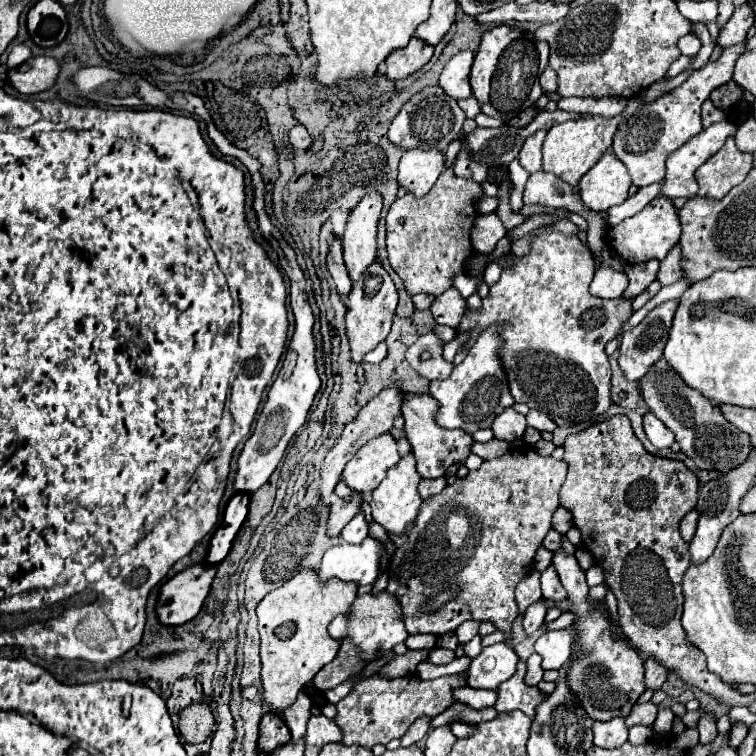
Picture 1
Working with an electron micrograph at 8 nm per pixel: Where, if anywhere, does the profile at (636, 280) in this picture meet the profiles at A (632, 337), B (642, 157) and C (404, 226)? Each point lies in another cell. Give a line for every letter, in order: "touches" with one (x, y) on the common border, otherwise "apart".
A: apart
B: apart
C: apart

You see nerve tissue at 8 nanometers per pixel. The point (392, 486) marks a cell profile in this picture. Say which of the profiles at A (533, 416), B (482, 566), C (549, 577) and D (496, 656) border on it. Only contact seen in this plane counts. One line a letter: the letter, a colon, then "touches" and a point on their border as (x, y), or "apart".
A: apart
B: touches (408, 525)
C: apart
D: apart

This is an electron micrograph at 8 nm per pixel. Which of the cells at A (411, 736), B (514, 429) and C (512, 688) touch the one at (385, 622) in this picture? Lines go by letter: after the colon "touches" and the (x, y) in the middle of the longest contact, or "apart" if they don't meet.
A: apart
B: apart
C: apart

